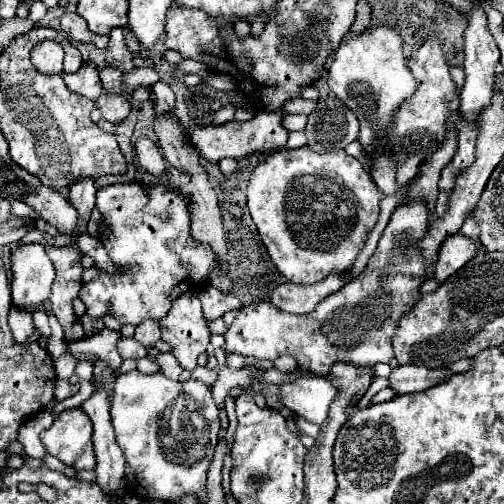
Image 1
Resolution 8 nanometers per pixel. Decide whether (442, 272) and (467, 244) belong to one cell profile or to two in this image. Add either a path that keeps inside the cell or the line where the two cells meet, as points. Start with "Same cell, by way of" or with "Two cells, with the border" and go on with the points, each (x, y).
Same cell, by way of (441, 263)

